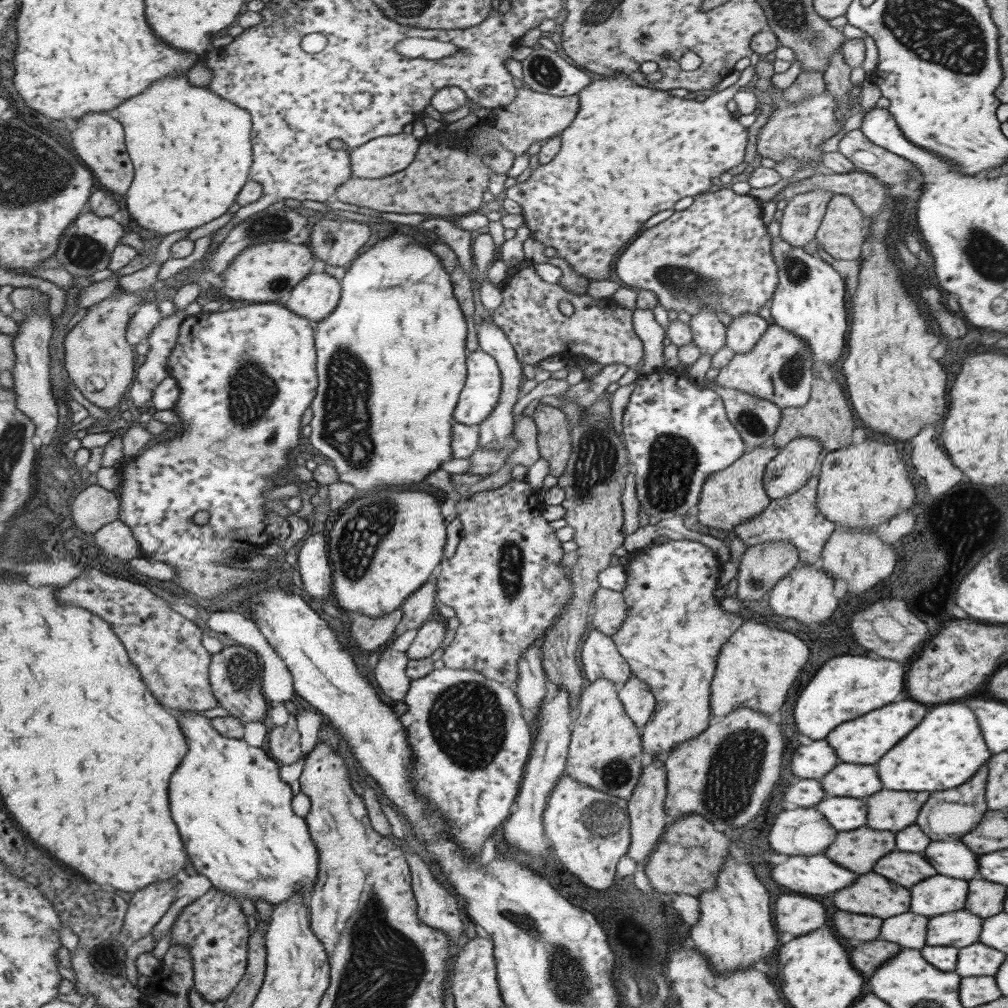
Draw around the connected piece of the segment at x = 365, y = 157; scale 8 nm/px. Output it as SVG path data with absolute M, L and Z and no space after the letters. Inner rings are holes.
M403 131L368 140L351 149L351 177L376 179L403 170L415 159L420 142Z

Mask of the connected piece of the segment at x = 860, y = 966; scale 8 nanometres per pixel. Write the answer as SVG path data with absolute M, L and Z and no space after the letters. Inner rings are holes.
M871 940L871 942L865 942L857 948L853 948L849 954L849 960L859 972L873 974L873 970L879 964L883 964L889 956L893 956L897 952L897 948L899 948L897 944L891 944L885 940Z

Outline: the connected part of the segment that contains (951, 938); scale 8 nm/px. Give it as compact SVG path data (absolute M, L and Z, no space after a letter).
M964 909L933 916L927 920L925 946L963 948L978 942L982 919Z

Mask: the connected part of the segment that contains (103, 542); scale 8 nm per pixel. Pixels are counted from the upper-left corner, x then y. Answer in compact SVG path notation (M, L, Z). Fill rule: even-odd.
M118 519L107 522L92 535L95 544L110 558L122 562L140 557L139 545L133 539L131 529Z

